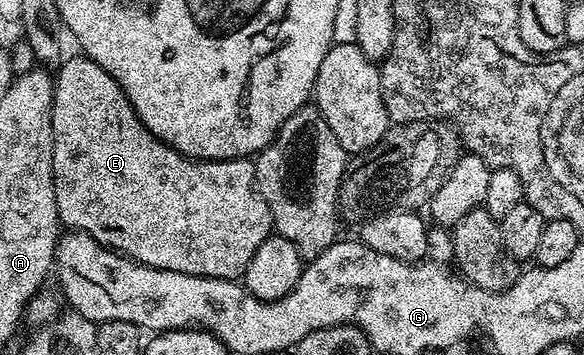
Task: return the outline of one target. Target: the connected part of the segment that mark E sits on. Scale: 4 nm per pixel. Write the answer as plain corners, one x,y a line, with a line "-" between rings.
85,56
77,57
70,59
67,57
57,67
57,69
59,68
58,74
53,75
52,140
54,143
52,144
52,176
54,177
59,223
70,230
79,230
82,234
92,236
100,245
107,246
109,250
114,250
117,254
131,258
133,262
139,262
157,270
184,272
192,276
208,276
209,278
241,279
246,273
252,256
256,256
256,248
260,248
263,240
271,237
272,234
270,209
265,200
259,198
256,193
253,161
250,158
233,158
232,160
203,162
187,158
185,154
178,153
174,147
162,142
152,132
148,132
148,128
142,123
140,116
136,116
128,96
124,96
120,84
116,84
116,80
112,80
112,76
108,76
108,72
104,72
104,68
100,68
100,64
96,64
92,59

